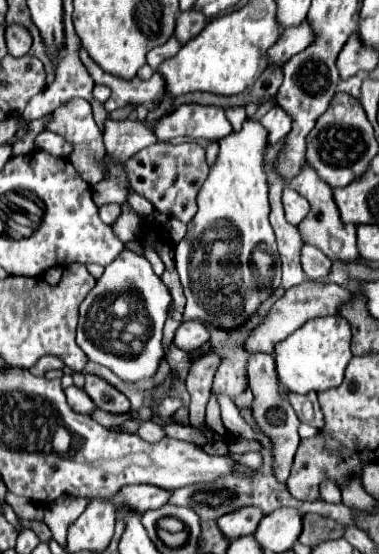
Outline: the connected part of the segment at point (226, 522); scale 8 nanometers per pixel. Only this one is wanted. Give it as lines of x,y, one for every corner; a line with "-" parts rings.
243,506
241,510
233,510
225,516
221,516
217,520
217,524
227,538
239,538
239,536
253,534
257,530
261,518
263,518
261,510
257,510
255,506

